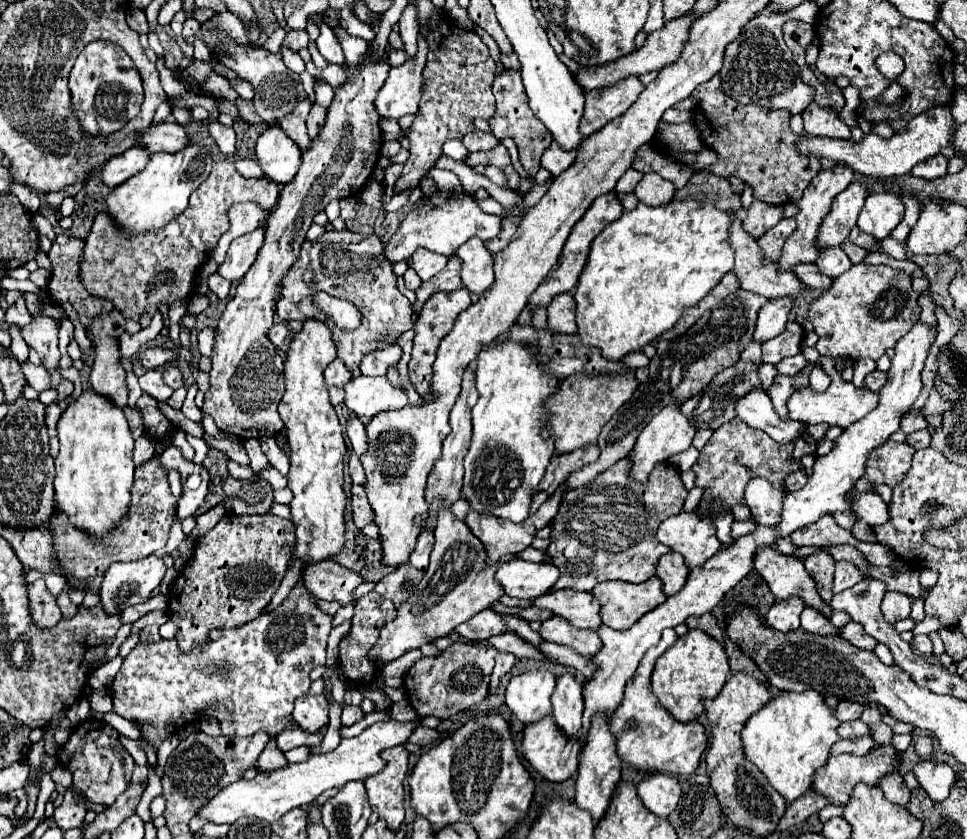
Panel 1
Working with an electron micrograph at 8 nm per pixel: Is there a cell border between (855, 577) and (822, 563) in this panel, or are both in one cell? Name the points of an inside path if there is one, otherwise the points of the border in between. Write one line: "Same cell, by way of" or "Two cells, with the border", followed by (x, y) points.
Two cells, with the border (833, 594), (833, 576), (835, 573), (837, 562)

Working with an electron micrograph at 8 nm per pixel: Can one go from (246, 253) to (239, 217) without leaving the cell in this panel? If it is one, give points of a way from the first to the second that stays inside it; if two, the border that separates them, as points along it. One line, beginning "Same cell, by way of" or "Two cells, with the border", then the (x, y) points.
Two cells, with the border (219, 266), (226, 260), (226, 255), (234, 239), (254, 231), (261, 224), (265, 224)

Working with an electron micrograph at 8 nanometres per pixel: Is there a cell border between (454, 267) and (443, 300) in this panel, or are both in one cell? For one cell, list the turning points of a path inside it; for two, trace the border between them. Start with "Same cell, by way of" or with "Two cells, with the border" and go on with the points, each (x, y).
Two cells, with the border (417, 314), (419, 314), (424, 303), (434, 293), (465, 288)

